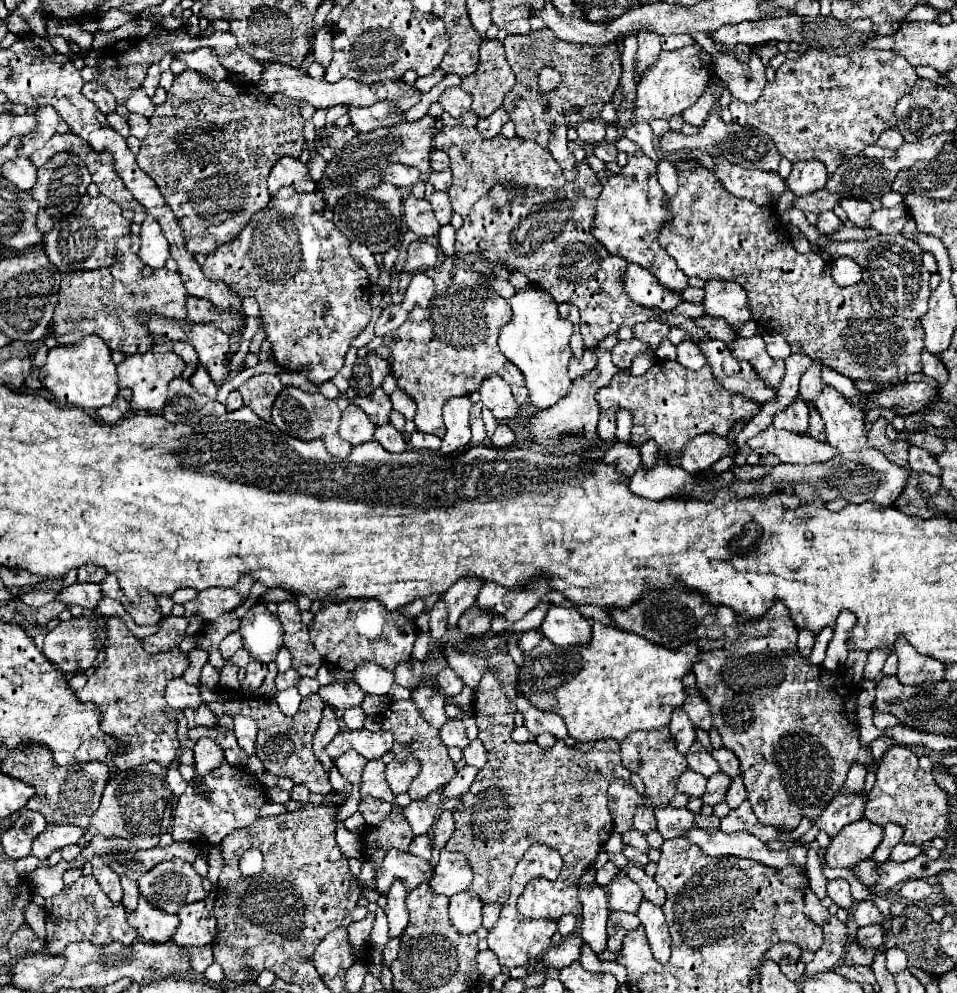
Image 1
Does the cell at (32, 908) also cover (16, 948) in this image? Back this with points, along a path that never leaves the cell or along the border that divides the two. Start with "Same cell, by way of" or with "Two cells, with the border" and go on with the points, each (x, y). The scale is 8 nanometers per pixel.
Two cells, with the border (24, 922), (27, 922), (27, 925), (29, 925), (29, 927), (33, 929), (33, 931), (36, 933), (36, 936), (40, 938), (41, 941), (46, 942)

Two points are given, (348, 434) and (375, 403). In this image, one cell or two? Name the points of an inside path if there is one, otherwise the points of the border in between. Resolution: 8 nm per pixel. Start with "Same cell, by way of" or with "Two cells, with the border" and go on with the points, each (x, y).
Two cells, with the border (352, 402), (357, 407), (361, 407), (367, 414), (367, 417), (377, 426)

